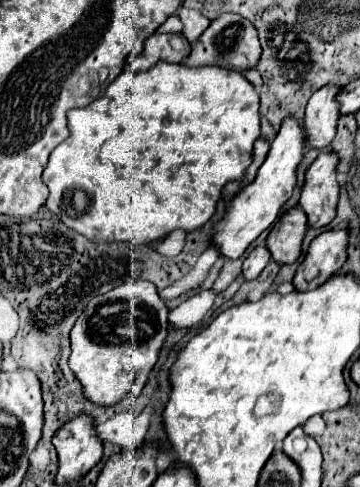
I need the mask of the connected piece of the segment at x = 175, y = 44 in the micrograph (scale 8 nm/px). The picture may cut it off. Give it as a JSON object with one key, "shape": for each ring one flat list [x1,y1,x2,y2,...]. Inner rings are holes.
{"shape":[[166,33,166,35,152,35,144,43,144,51,134,59,136,67,140,71,150,69,156,61,164,59,170,63,184,63,190,55,190,41,182,37,182,33]]}

